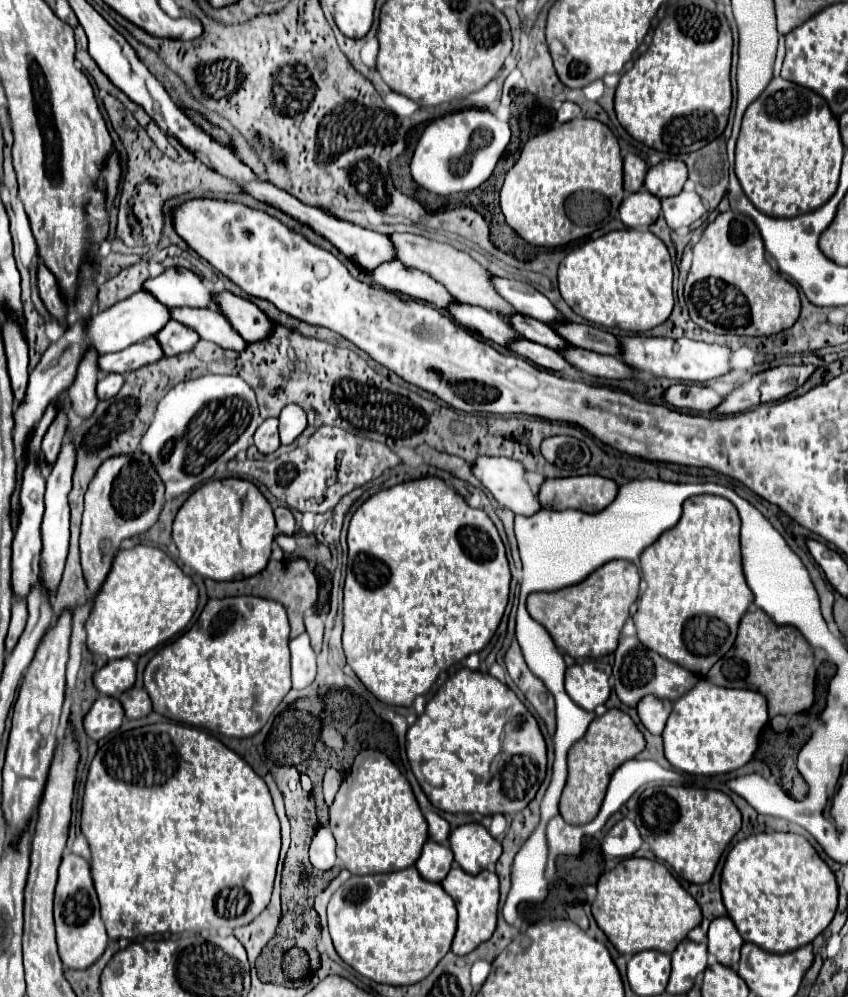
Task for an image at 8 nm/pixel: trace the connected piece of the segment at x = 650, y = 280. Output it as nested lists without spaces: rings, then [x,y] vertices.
[[[614,230],[602,238],[587,240],[572,250],[560,262],[558,270],[560,294],[564,302],[582,318],[606,326],[620,328],[628,332],[646,332],[668,320],[674,294],[672,294],[672,260],[664,242],[648,230]]]

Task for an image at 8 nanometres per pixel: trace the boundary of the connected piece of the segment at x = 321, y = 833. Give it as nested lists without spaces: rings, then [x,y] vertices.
[[[322,826],[310,844],[310,864],[316,870],[330,870],[336,866],[336,842],[328,826]]]

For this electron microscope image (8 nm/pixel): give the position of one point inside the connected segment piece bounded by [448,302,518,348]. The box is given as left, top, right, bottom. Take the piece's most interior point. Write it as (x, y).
(489, 325)

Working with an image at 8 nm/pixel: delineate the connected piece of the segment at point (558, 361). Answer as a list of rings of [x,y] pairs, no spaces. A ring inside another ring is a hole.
[[[520,338],[510,350],[524,356],[526,360],[532,360],[534,364],[538,364],[542,368],[548,368],[548,370],[554,370],[554,372],[564,372],[564,370],[572,368],[572,364],[568,364],[556,350],[544,348],[544,346],[534,344],[526,338]]]

